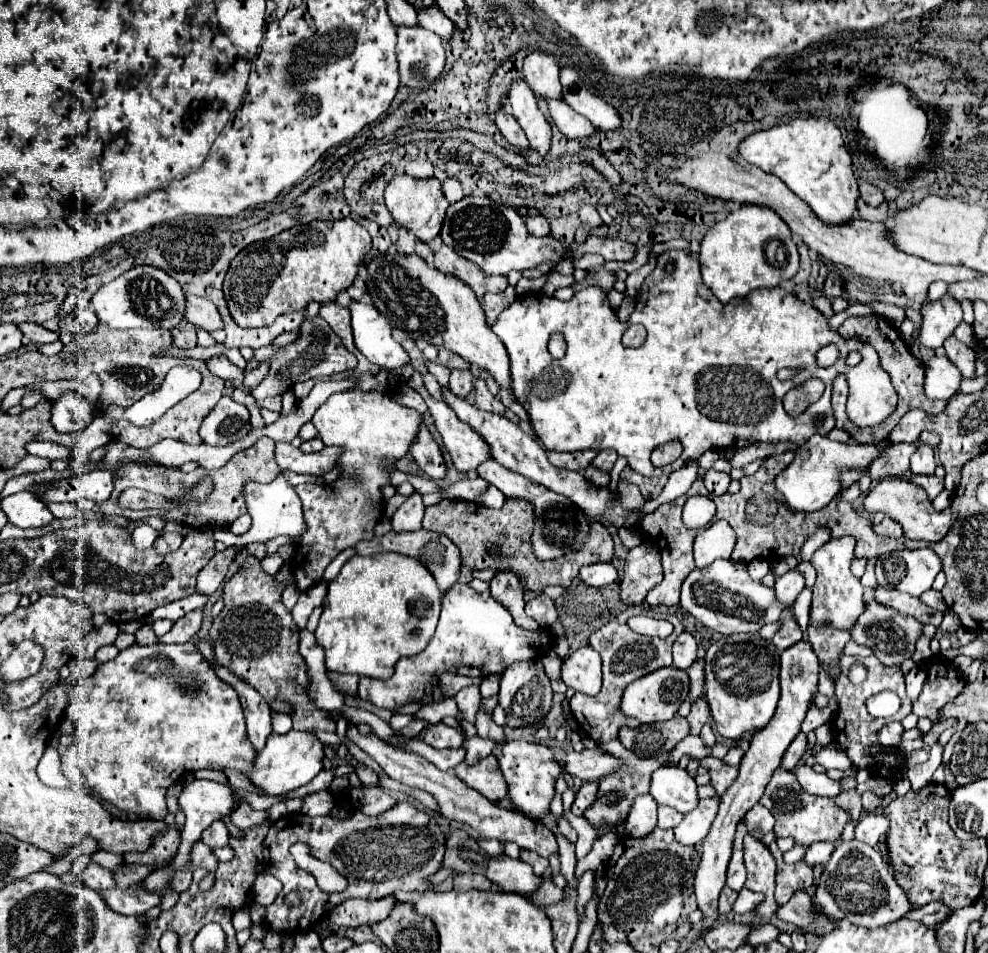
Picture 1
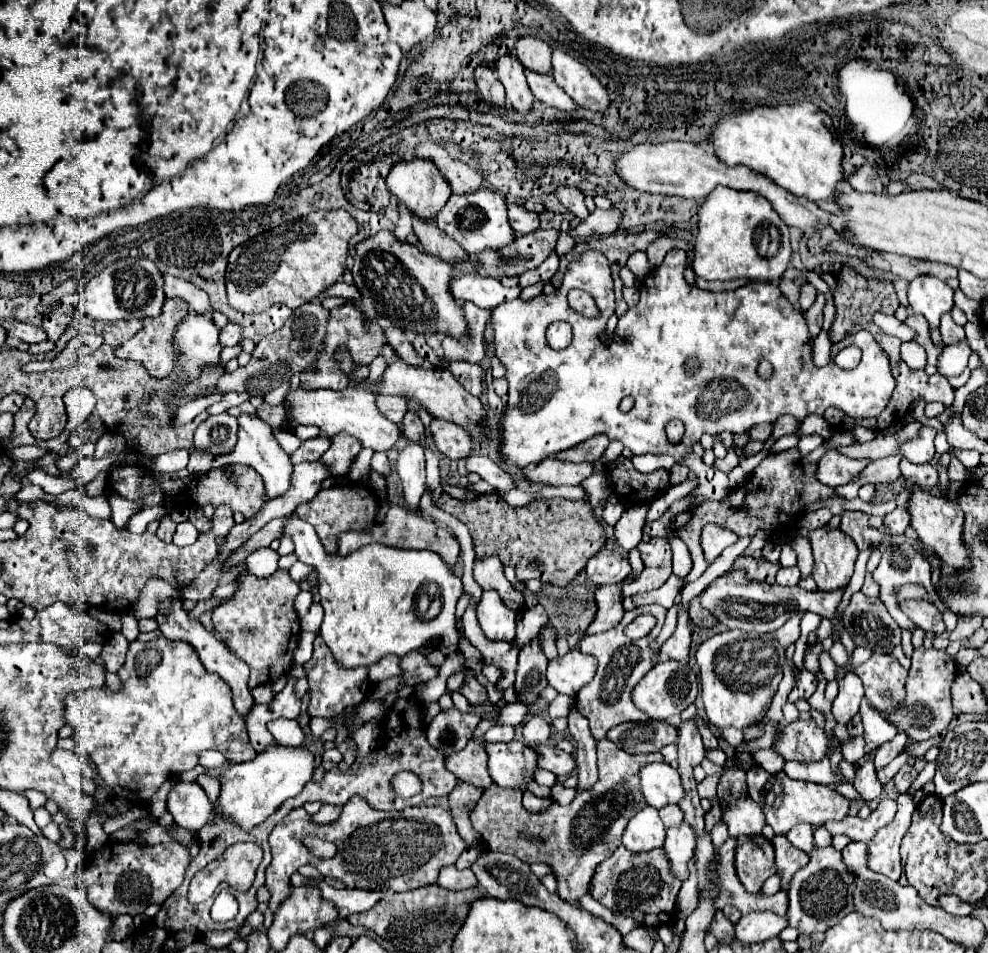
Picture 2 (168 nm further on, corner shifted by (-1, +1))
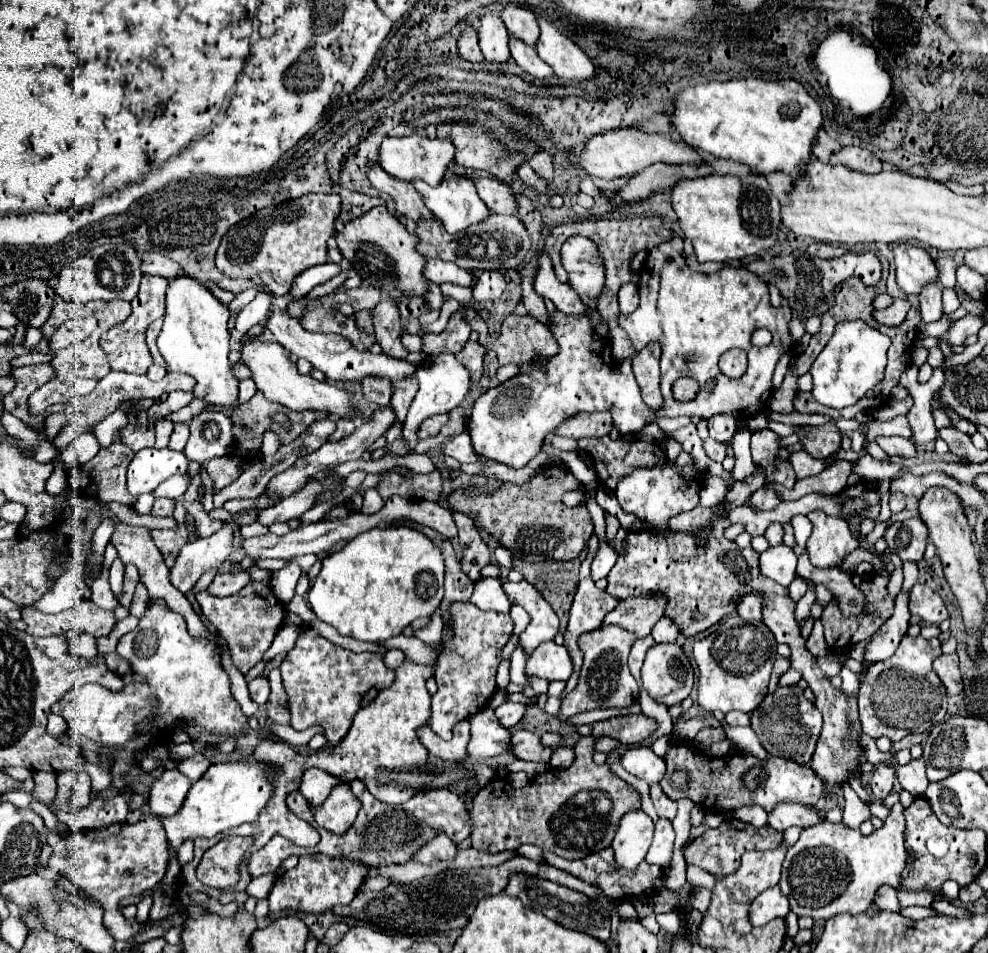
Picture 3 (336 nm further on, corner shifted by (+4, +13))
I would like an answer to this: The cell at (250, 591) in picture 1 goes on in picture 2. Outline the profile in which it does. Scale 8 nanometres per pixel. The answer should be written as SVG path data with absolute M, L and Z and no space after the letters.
M244 569L236 577L236 593L228 603L212 613L214 631L220 639L250 667L250 687L268 685L290 673L294 665L294 651L300 641L300 619L294 611L294 597L300 587L288 571L278 569L270 577L256 577Z

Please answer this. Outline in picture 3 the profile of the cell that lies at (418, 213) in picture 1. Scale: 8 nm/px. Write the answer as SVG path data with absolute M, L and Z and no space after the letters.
M417 133L407 135L407 137L385 137L381 147L379 147L379 165L393 177L401 179L401 181L413 181L413 179L421 179L427 185L437 185L441 183L447 165L453 161L455 157L455 147L451 143L451 139L429 139L429 137L421 137Z

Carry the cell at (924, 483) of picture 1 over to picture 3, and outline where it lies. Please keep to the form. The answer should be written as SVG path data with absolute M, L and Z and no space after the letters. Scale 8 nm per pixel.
M877 437L875 441L887 455L899 455L903 459L915 457L915 445L913 445L911 439L905 439L905 437Z

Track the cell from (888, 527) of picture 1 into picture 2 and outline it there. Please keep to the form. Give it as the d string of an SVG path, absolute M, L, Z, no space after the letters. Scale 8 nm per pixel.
M900 501L900 505L884 517L884 527L888 527L890 533L898 535L898 533L904 533L908 525L910 525L910 515L906 513L906 503Z

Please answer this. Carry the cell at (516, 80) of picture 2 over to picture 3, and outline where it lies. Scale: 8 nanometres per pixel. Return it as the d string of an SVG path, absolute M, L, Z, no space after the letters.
M493 13L481 15L477 35L479 35L479 47L487 61L505 63L511 59L509 45L507 45L509 33L497 15L493 15Z

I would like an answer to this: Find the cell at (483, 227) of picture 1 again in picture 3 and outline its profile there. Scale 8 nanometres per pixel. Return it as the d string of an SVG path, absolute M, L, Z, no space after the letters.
M445 177L437 187L429 187L425 181L415 179L413 187L449 233L465 231L469 225L475 225L489 215L489 209L485 209L485 203L477 197L473 183L465 177Z

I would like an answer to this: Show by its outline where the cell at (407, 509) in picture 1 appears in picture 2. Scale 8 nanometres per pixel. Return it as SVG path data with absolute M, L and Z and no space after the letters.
M410 443L398 457L396 471L404 485L404 501L408 503L410 511L420 511L420 497L426 489L424 483L424 449L420 443Z

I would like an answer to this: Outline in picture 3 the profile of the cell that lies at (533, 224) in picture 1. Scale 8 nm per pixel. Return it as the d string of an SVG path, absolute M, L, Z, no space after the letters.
M471 175L471 181L475 183L477 195L483 199L483 203L489 207L491 213L501 213L501 215L517 213L515 197L505 183L487 175Z

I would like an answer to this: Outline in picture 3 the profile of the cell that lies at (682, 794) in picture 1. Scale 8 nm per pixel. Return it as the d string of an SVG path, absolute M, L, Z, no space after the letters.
M629 749L621 755L621 765L647 783L659 783L665 775L663 757L657 757L651 749Z

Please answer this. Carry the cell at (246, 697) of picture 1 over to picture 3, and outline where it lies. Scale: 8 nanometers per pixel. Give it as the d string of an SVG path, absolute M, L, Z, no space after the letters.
M117 523L115 529L113 529L113 535L111 535L109 543L117 549L117 553L119 553L119 557L121 557L123 563L133 563L133 565L137 565L139 577L141 577L141 581L145 583L145 587L147 587L147 591L149 591L149 597L161 597L161 599L165 599L165 601L169 603L169 609L173 609L175 613L183 615L183 619L187 621L187 629L189 629L189 633L191 633L193 637L211 637L213 641L217 641L217 635L207 631L207 627L201 623L201 619L199 619L197 613L193 611L193 607L191 607L191 603L187 601L187 597L185 597L181 591L173 589L173 585L171 585L171 581L169 581L169 567L165 565L165 561L163 561L159 549L155 547L149 529L145 529L145 527L131 527L131 525L127 525L127 523Z

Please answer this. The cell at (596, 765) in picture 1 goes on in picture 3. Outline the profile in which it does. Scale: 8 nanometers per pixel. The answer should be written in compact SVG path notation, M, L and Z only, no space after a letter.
M517 729L511 733L511 753L515 753L517 759L523 761L543 761L549 763L551 757L551 749L543 747L539 741L539 735L525 731L525 729Z

